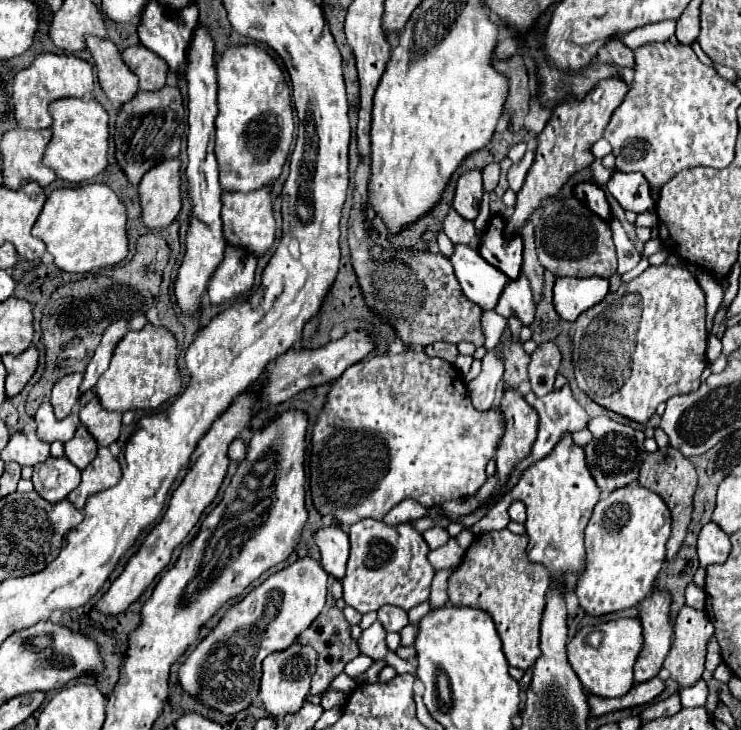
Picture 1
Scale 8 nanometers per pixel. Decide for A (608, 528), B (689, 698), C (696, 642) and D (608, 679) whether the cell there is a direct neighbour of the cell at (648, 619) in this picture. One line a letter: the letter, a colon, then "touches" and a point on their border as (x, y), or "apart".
A: touches (645, 597)
B: apart
C: touches (670, 644)
D: touches (639, 651)

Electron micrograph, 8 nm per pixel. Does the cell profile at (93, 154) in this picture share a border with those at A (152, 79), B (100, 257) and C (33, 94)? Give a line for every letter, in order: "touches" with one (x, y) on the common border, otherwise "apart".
A: apart
B: touches (84, 182)
C: touches (62, 98)

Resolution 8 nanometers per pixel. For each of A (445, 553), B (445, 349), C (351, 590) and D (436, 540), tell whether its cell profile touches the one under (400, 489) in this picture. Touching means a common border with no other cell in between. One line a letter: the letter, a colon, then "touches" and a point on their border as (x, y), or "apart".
A: apart
B: touches (436, 356)
C: touches (363, 519)
D: apart

